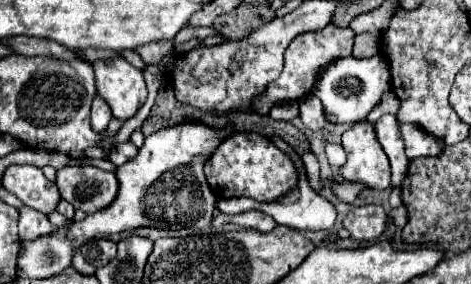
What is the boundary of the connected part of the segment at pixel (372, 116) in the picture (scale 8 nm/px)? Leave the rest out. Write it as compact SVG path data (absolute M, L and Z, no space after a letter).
M385 93L383 99L379 101L379 105L367 115L367 119L371 123L375 123L381 115L385 115L385 113L397 113L397 111L399 111L399 99L395 97L395 93Z

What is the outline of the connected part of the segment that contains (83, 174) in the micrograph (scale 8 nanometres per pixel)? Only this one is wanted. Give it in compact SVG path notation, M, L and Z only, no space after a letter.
M77 165L57 171L57 187L61 197L75 209L95 213L111 205L117 197L119 183L111 171L103 171L93 165Z

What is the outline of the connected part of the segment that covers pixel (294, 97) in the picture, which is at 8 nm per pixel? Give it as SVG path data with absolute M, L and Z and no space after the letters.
M329 23L321 31L315 31L315 33L307 33L307 35L297 35L287 51L285 51L285 67L283 67L283 73L277 81L273 81L267 91L263 95L259 95L259 99L255 99L253 103L253 111L261 113L261 115L267 115L271 111L271 107L279 101L299 101L303 99L305 95L311 93L313 85L315 85L315 79L317 79L317 73L331 61L335 59L343 59L343 57L349 57L351 55L351 47L353 47L353 37L355 33L351 31L350 27L338 27Z

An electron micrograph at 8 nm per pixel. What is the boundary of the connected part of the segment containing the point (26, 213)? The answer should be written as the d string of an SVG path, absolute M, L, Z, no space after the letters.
M23 205L19 209L19 239L21 241L31 241L31 239L37 239L51 231L53 231L53 225L49 223L49 219L43 213L39 213L27 205Z

